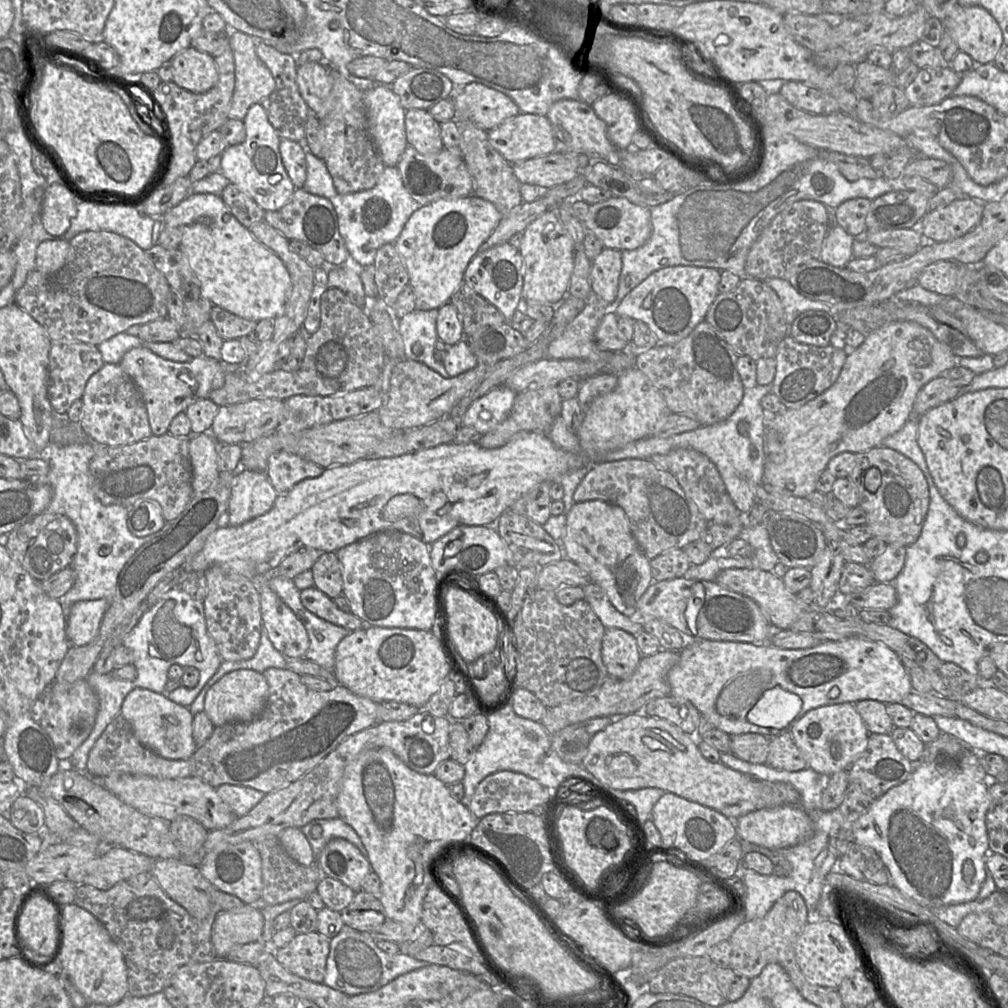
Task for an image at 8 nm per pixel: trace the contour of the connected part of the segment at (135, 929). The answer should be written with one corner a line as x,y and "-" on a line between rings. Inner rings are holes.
153,876
141,888
131,886
127,880
119,881
109,890
99,890
85,884
77,885
74,903
94,915
105,926
112,940
122,951
127,966
128,995
133,997
146,997
164,992
165,988
171,986
171,979
175,972
184,965
217,960
216,951
211,941
215,918
223,911
244,906
244,903
236,896
213,888
211,910
204,919
199,920
168,897

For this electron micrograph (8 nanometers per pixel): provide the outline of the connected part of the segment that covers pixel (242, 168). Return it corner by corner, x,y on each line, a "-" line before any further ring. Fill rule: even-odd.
259,103
250,106
243,123
246,132
245,140
240,144
228,146
221,153
219,171
263,210
278,210
291,199
297,189
282,162
279,149
280,137
269,122
265,109

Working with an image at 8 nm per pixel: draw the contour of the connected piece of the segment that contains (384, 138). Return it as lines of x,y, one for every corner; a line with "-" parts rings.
376,84
364,92
368,133
385,166
395,166
408,147
406,109
391,85

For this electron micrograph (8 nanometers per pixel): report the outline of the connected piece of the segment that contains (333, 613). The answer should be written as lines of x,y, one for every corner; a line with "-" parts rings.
314,586
301,590
300,600
311,613
349,631
360,629
365,625
359,617
350,611
344,612
340,610
333,599

